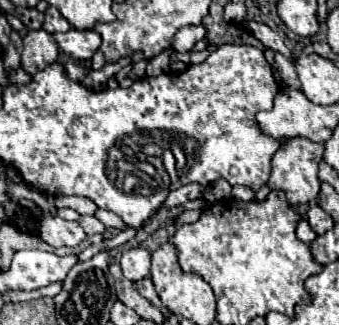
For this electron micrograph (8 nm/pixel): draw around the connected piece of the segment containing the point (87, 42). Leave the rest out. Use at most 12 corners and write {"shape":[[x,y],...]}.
{"shape":[[69,29],[53,37],[63,53],[91,59],[101,45],[95,31]]}

